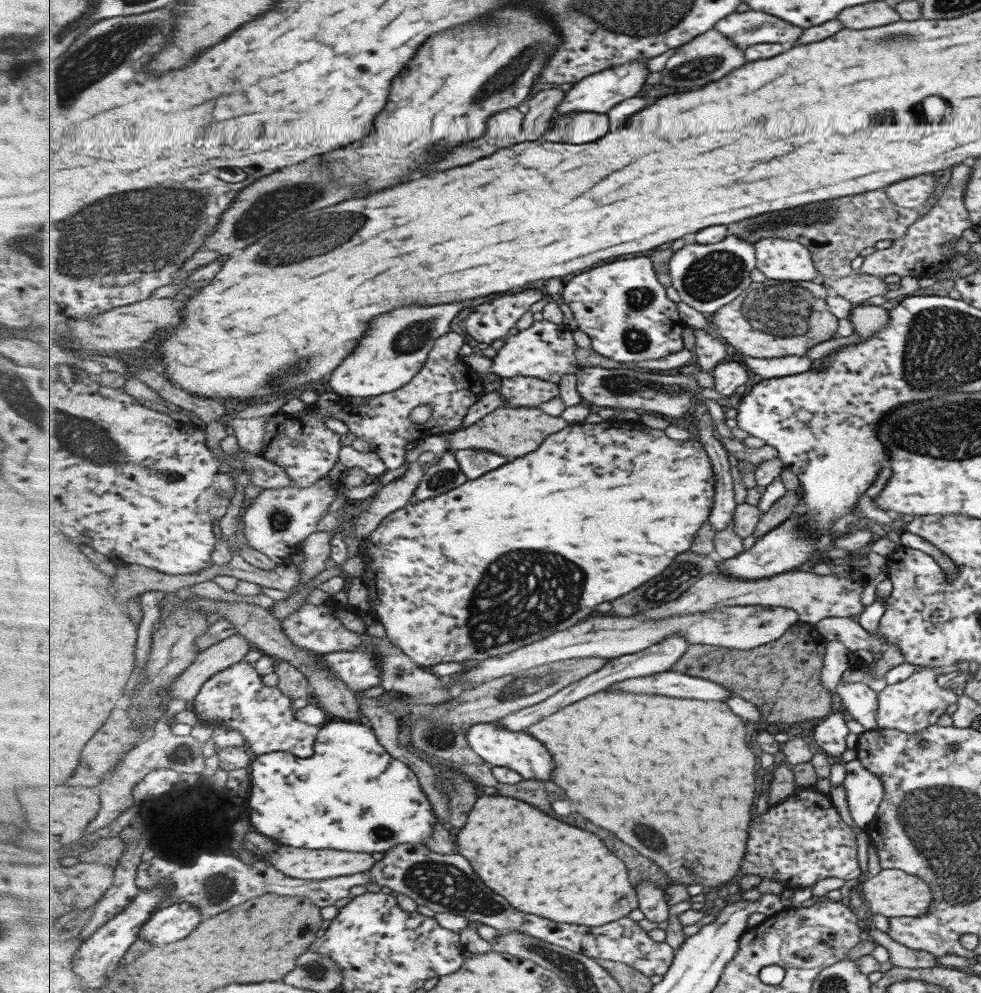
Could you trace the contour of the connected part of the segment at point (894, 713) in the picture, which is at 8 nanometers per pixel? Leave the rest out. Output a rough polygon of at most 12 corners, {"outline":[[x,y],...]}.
{"outline":[[951,666],[917,668],[877,695],[879,729],[917,733],[954,701],[935,684]]}

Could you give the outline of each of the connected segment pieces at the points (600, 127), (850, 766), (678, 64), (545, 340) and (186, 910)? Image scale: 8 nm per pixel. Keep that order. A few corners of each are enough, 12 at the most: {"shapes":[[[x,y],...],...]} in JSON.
{"shapes":[[[569,113],[545,140],[587,144],[609,132],[610,117]],[[859,759],[843,763],[841,783],[853,823],[862,829],[883,798],[879,777]],[[713,28],[676,49],[660,82],[695,90],[745,64]],[[543,318],[505,340],[491,372],[558,383],[581,369],[567,324]],[[193,903],[168,904],[142,927],[153,947],[187,938],[204,919]]]}

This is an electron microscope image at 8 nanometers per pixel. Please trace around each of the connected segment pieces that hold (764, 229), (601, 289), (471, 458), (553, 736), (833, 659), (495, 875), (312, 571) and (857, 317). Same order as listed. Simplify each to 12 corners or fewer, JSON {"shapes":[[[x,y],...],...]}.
{"shapes":[[[877,189],[729,226],[754,244],[794,239],[819,275],[855,275],[874,242],[920,212]],[[651,256],[569,277],[560,294],[598,355],[685,350]],[[475,448],[456,451],[468,480],[507,465],[494,451]],[[593,694],[526,730],[671,884],[736,881],[757,796],[723,701]],[[837,639],[827,641],[822,682],[833,694],[833,708],[841,710],[834,692],[848,667],[848,648]],[[483,794],[459,852],[527,914],[640,908],[597,834]],[[333,532],[304,541],[301,586],[330,566]],[[852,306],[848,320],[857,344],[882,330],[888,307]]]}

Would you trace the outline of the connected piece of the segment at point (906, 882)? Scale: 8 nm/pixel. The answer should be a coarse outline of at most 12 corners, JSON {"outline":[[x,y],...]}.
{"outline":[[896,869],[867,875],[858,890],[872,914],[925,914],[925,882]]}

